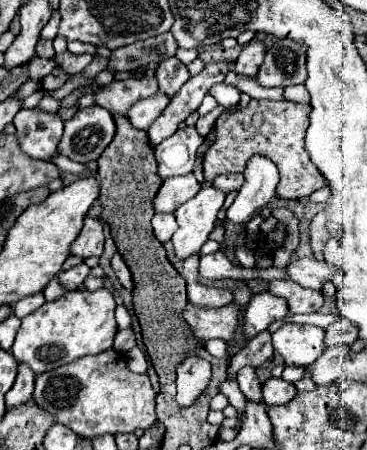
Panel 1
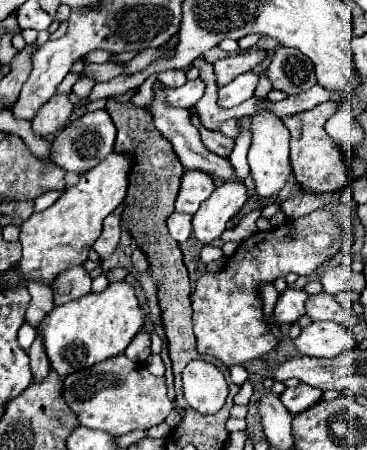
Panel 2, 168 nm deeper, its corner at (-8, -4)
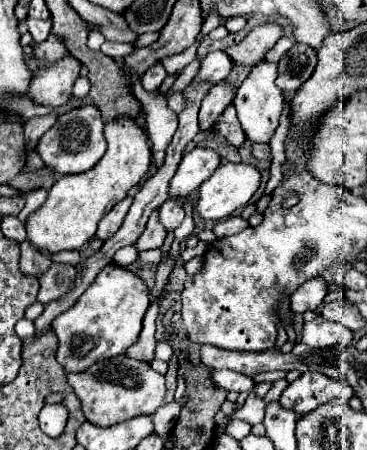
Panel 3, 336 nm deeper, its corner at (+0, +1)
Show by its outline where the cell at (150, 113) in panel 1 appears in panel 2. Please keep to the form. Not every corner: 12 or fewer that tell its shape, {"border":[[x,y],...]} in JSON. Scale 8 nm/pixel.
{"border":[[202,79],[170,89],[156,81],[168,107],[190,109],[204,95]]}

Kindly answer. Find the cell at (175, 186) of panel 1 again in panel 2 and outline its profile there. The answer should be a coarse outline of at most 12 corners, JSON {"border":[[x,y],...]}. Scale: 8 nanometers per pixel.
{"border":[[202,171],[182,175],[176,211],[196,213],[216,185]]}

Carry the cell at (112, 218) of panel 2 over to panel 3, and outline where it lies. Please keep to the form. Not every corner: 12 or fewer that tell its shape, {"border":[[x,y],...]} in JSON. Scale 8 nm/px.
{"border":[[128,194],[100,220],[98,236],[108,240],[120,230],[134,196]]}

